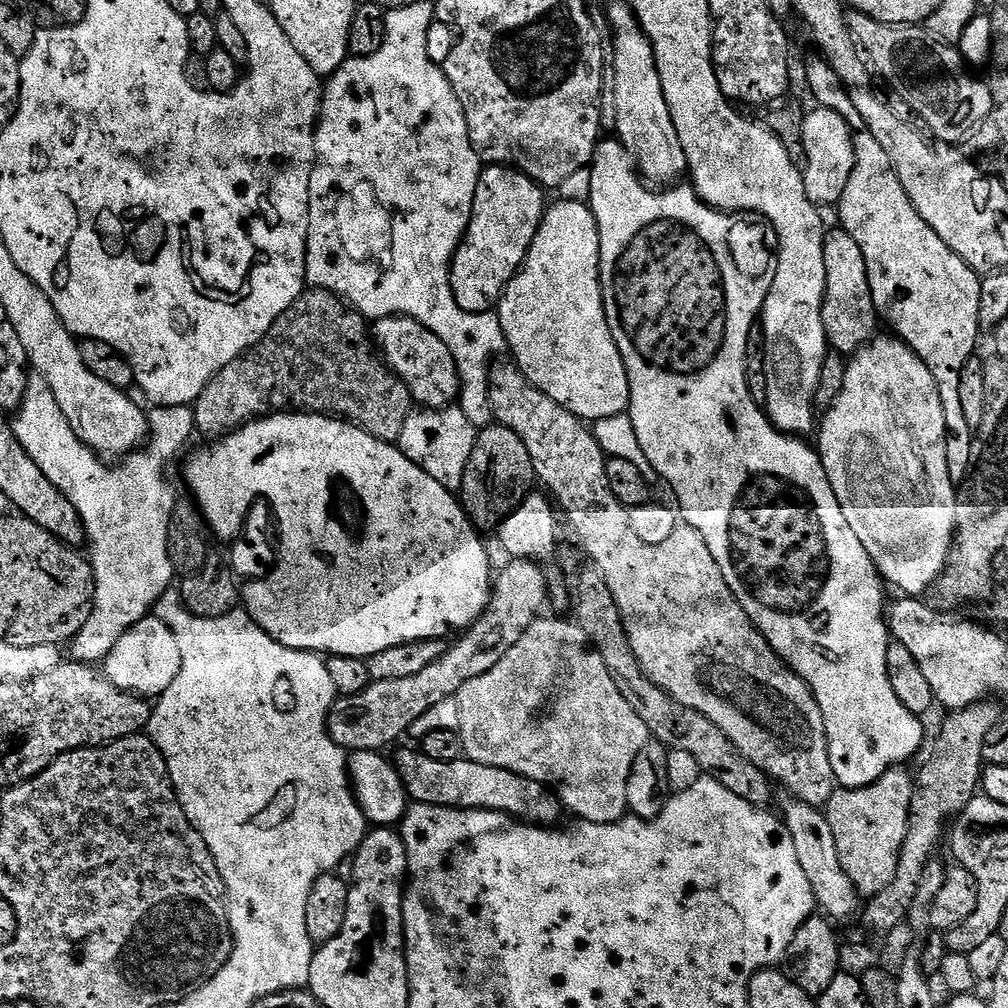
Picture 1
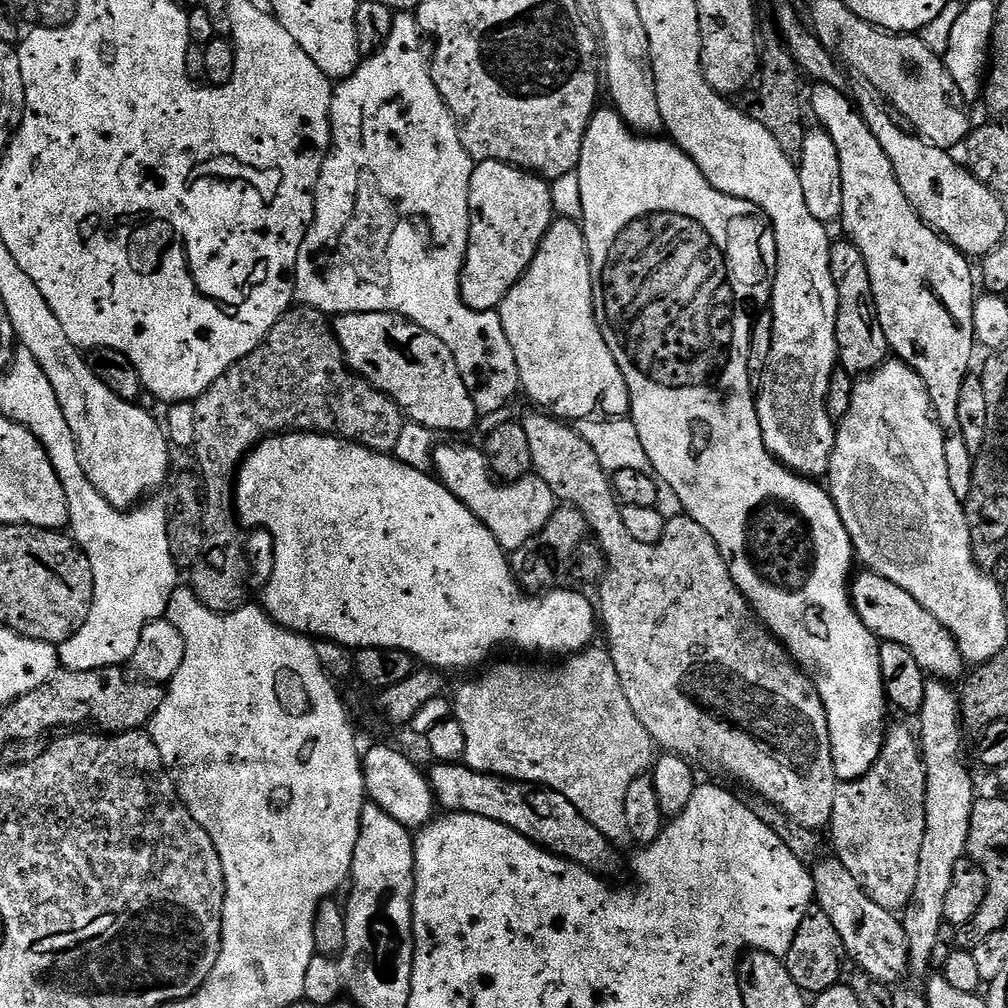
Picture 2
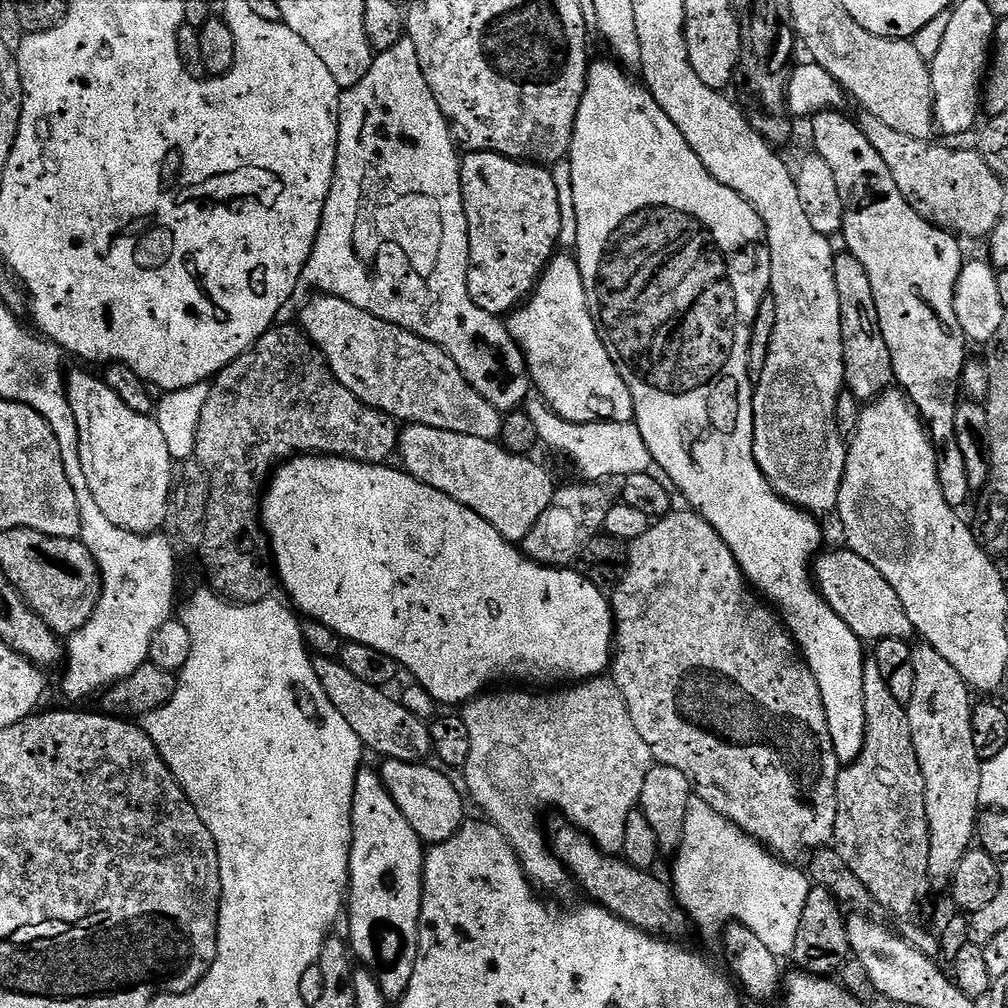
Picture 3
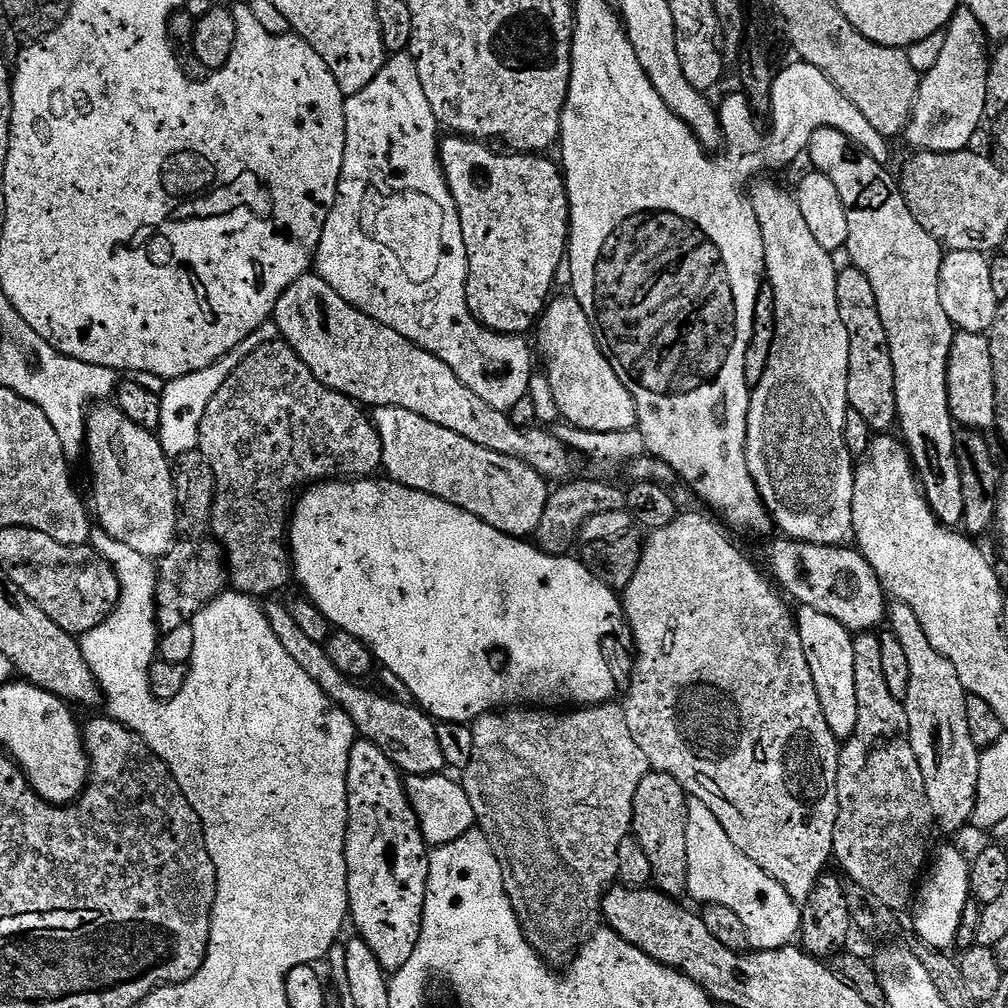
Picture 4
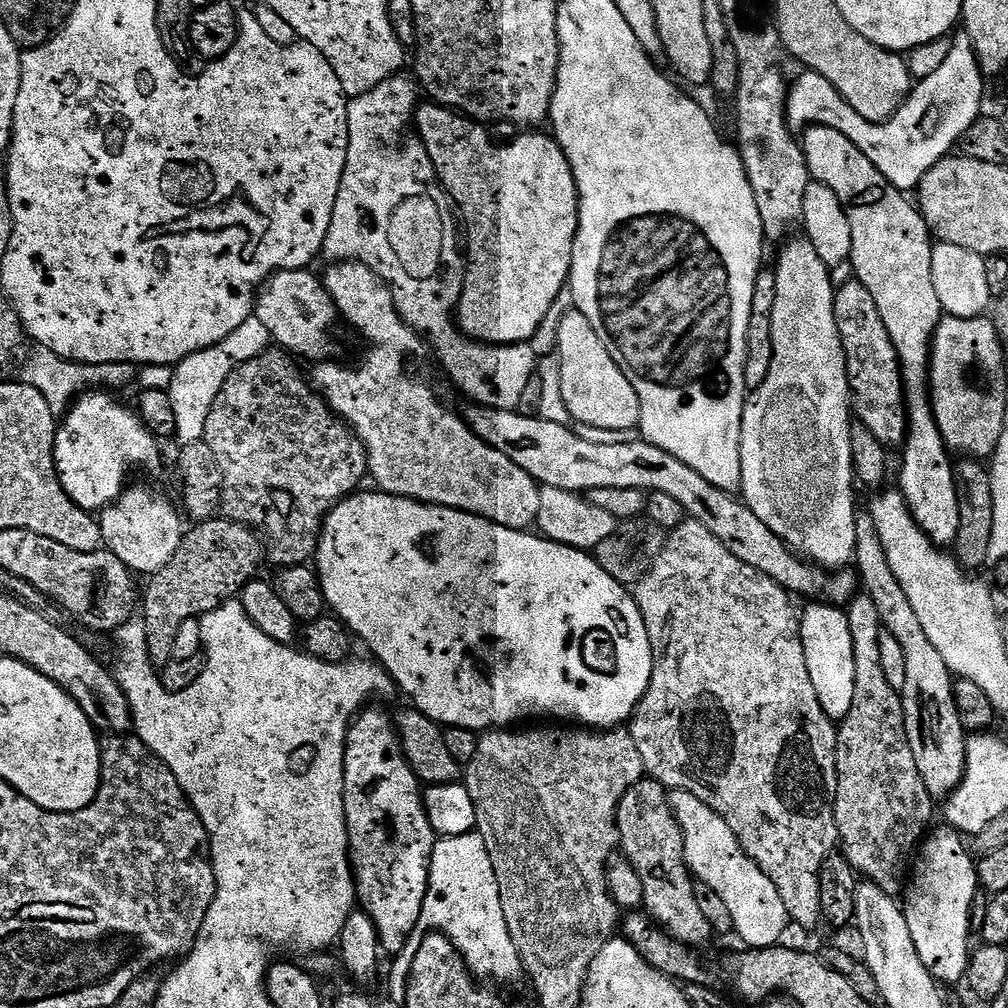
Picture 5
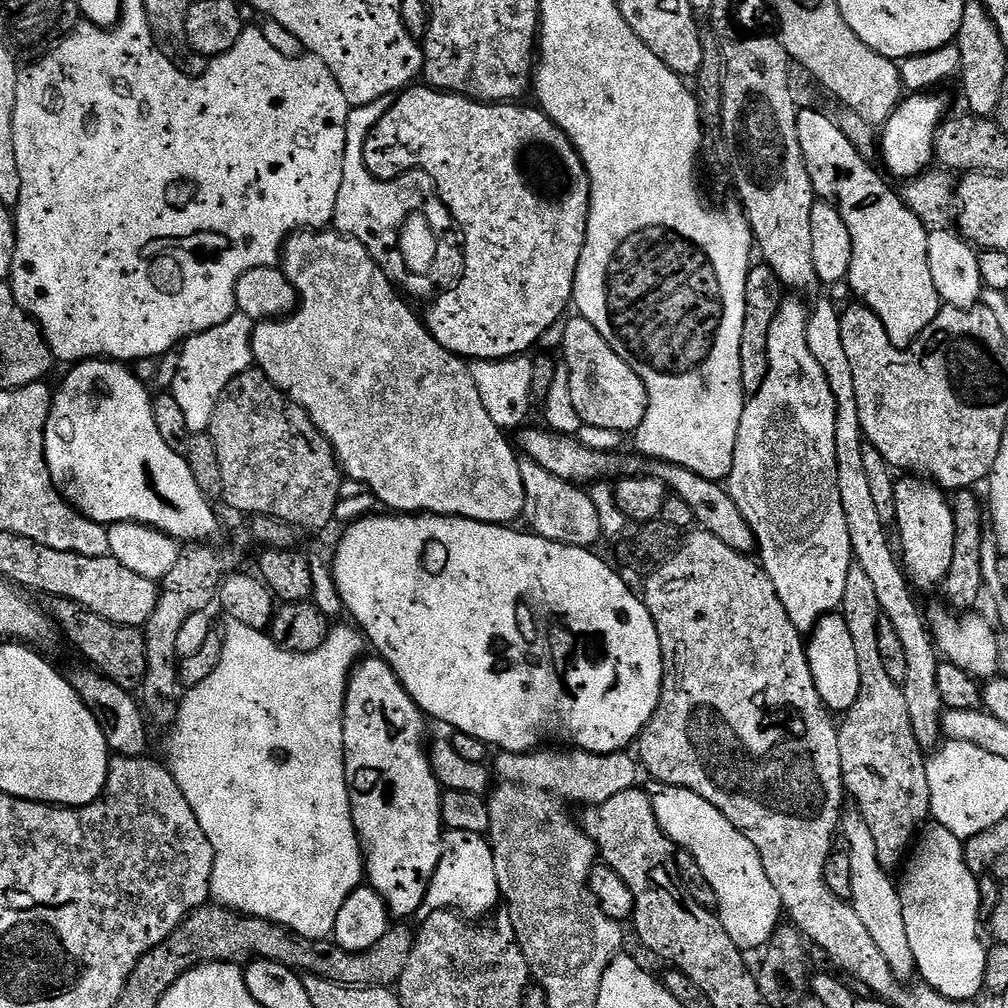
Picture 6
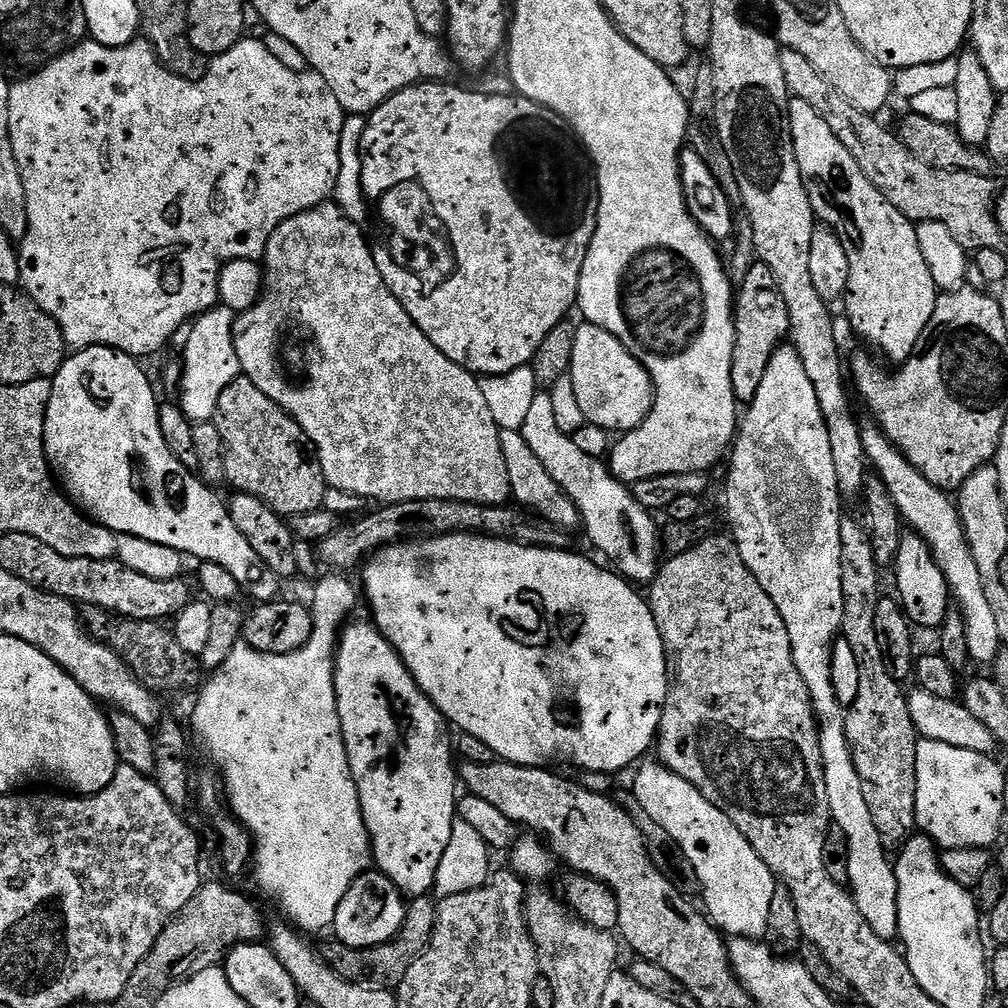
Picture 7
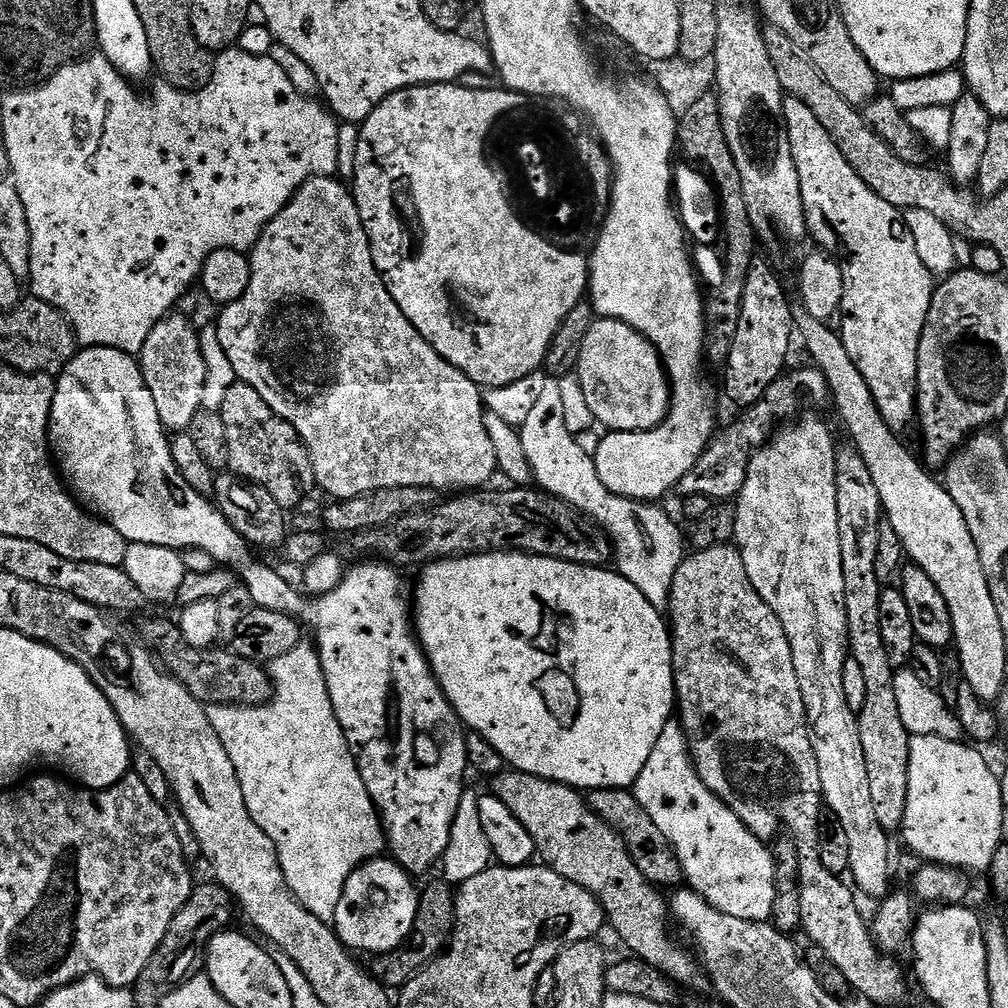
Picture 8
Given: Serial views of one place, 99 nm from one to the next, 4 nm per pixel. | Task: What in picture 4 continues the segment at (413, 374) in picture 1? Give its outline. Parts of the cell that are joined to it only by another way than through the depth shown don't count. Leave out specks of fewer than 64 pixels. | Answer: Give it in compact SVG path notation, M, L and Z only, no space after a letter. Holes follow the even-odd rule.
M306 274L298 278L298 282L291 284L282 298L278 298L274 319L280 331L279 339L289 344L294 354L298 354L298 358L302 358L306 366L310 366L310 374L314 374L314 378L318 378L318 382L322 382L330 390L356 401L357 405L367 406L372 410L401 408L411 410L414 414L422 414L422 418L446 430L454 430L454 434L462 434L462 438L470 438L470 442L486 446L486 450L494 450L494 454L518 458L518 462L530 466L549 482L564 482L573 475L573 453L555 434L540 426L519 428L509 413L494 410L494 406L482 402L482 398L478 398L478 394L474 394L470 386L460 381L458 374L454 374L454 370L450 370L450 366L446 366L442 358L410 342L410 338L402 338L398 330L390 330L390 326L382 326L382 322L350 306L350 302L346 302L346 298L342 298L338 290L334 290L334 286L330 286L320 276Z

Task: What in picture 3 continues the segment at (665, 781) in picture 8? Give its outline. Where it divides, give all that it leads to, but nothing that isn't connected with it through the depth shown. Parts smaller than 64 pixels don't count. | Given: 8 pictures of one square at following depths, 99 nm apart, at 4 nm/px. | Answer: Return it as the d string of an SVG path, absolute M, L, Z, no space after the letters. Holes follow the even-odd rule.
M693 799L688 807L686 830L682 834L680 851L675 853L670 883L676 900L689 918L704 916L704 928L708 932L723 933L725 927L733 922L746 924L772 948L777 958L787 957L794 950L796 924L802 922L802 910L806 906L810 880L799 867L772 855L763 844L752 836L743 835L740 828L718 814L706 802Z

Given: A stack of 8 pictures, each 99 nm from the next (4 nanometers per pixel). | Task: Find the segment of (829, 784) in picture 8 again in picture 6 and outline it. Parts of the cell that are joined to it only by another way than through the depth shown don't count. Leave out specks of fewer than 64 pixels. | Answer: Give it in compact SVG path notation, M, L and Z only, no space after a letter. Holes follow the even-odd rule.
M800 298L785 299L774 326L770 326L770 370L762 390L747 397L736 435L734 462L726 481L734 506L738 506L756 536L758 560L770 582L774 582L774 590L778 590L778 602L786 606L790 622L802 634L811 633L819 620L839 609L842 594L846 594L846 574L854 567L850 530L842 511L842 494L838 494L838 458L834 450L836 403L818 358L808 349L807 325L807 303ZM859 811L845 815L842 820L842 840L848 846L850 858L850 886L852 887L851 906L862 918L862 926L874 938L874 946L882 952L882 958L890 966L895 976L907 978L916 972L914 962L914 950L910 950L910 938L906 938L906 922L902 918L902 902L900 901L900 889L891 880L889 871L878 862L878 856L874 850L874 838L870 836L870 828L860 817Z

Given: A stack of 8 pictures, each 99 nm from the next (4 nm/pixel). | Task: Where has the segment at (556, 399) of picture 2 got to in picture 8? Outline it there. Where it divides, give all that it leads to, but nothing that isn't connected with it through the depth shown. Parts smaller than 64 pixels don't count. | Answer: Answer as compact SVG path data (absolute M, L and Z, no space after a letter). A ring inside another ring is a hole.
M593 319L586 342L582 342L582 358L575 375L580 377L586 403L601 429L608 432L645 432L654 430L668 417L672 393L664 361L654 345L638 334L638 330L626 326L626 322Z

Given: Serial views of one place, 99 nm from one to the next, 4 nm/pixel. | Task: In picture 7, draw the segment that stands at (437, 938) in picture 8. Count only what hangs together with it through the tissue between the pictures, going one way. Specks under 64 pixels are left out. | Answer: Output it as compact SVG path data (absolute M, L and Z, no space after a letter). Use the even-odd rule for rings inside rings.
M431 895L415 897L405 911L398 934L394 934L392 940L369 948L351 948L339 942L332 942L332 945L322 952L322 959L325 964L330 965L336 976L341 976L346 982L361 984L364 988L395 990L402 978L406 978L406 970L414 966L414 958L421 956L428 948L436 925L436 905L437 901Z

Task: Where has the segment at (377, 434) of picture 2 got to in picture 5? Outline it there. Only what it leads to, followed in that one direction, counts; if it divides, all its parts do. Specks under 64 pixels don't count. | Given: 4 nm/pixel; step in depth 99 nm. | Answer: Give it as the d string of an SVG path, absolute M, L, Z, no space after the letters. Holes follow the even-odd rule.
M267 350L260 356L254 357L252 361L238 365L237 368L226 378L222 390L218 391L218 396L210 408L209 417L206 418L205 434L203 442L214 450L214 458L222 470L222 502L220 512L227 519L247 524L253 530L259 530L266 537L266 560L270 565L276 564L277 569L282 568L303 568L316 555L316 545L320 539L320 529L324 527L324 517L328 511L344 500L347 496L353 495L361 487L360 484L369 475L368 455L364 452L364 445L360 443L359 436L355 435L351 428L345 426L338 419L335 412L324 403L323 396L317 394L310 387L307 379L299 380L296 372L292 369L293 357L283 350Z

